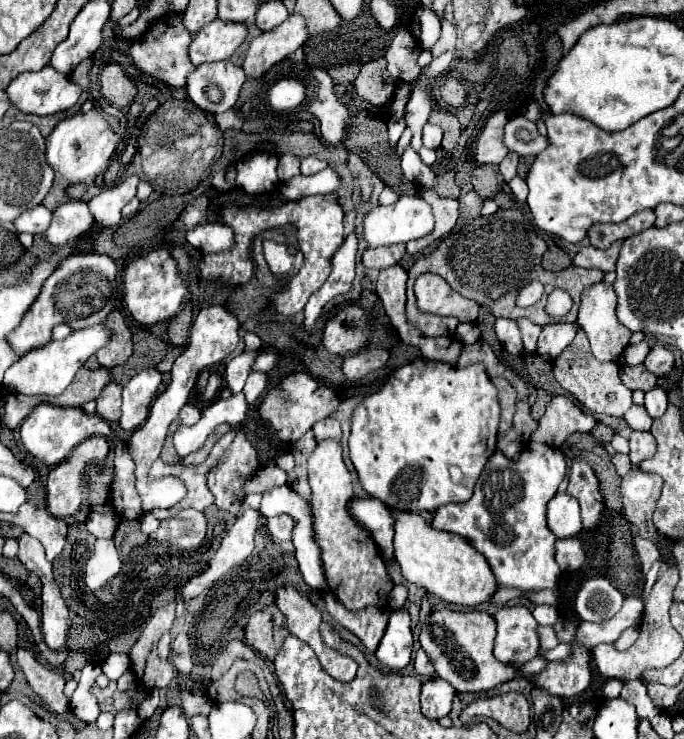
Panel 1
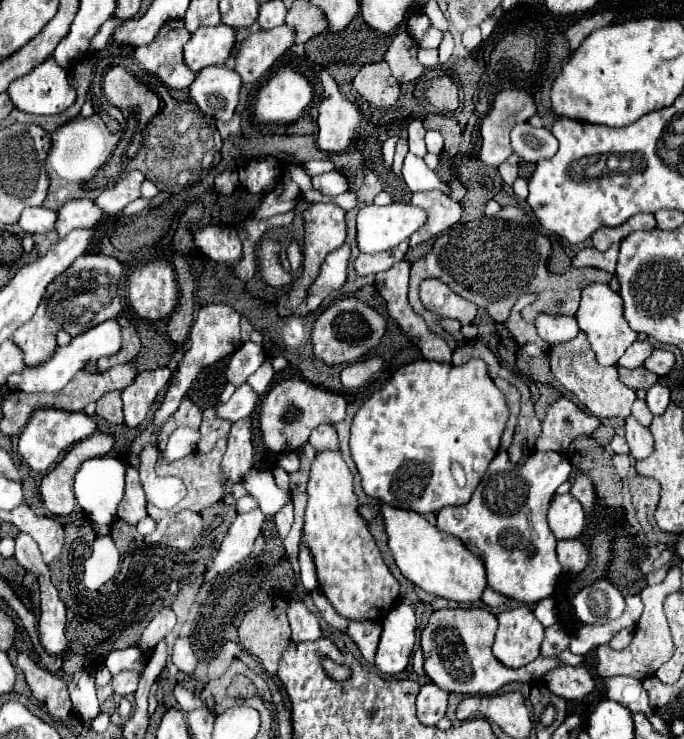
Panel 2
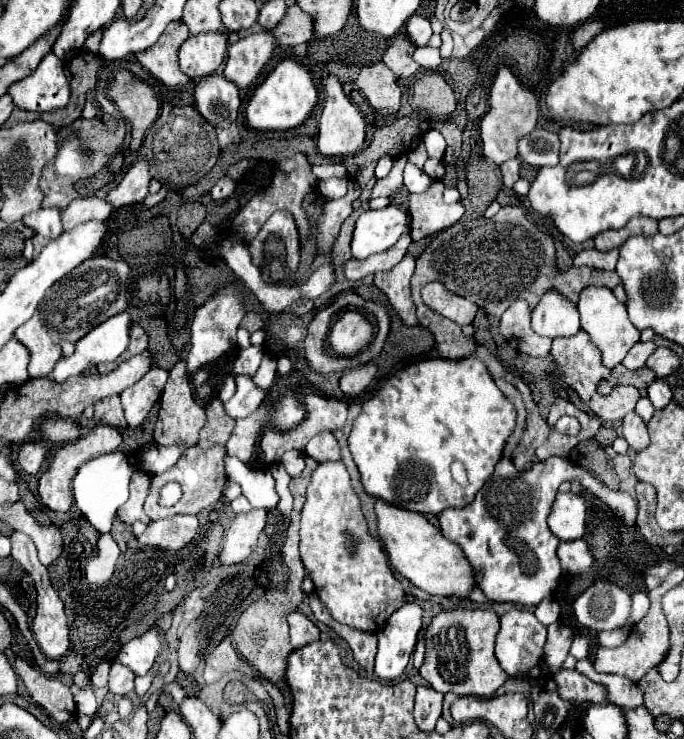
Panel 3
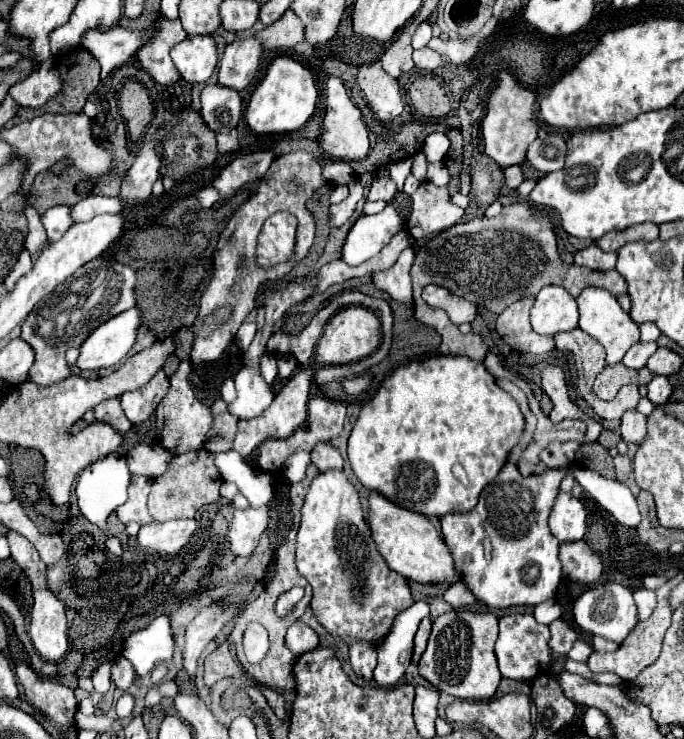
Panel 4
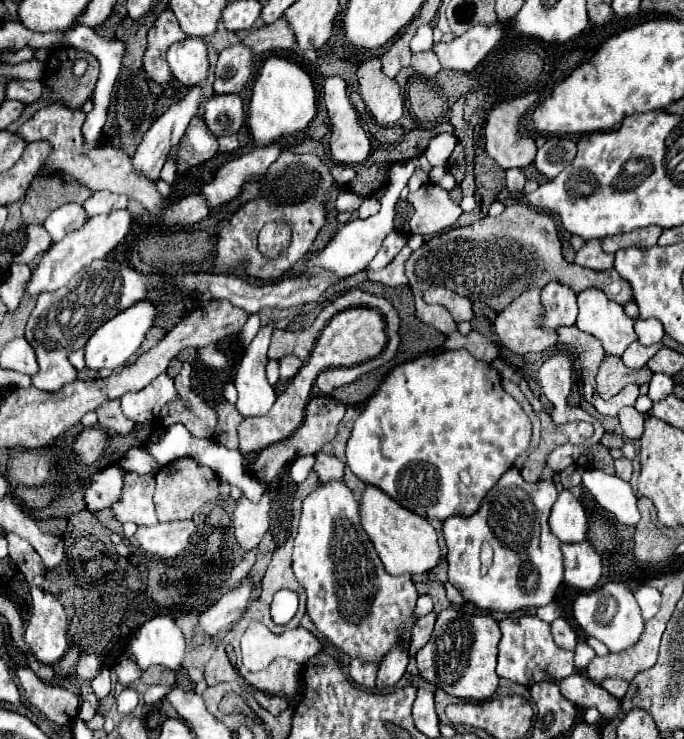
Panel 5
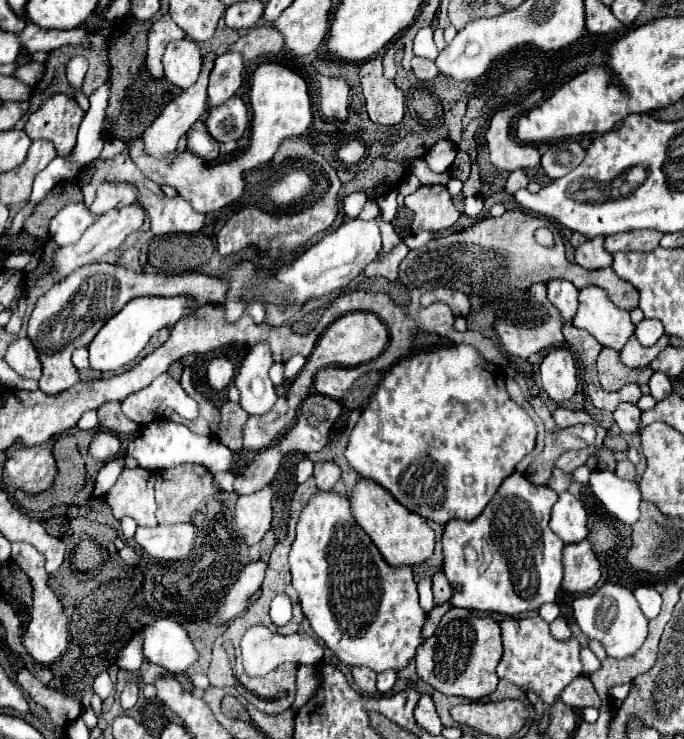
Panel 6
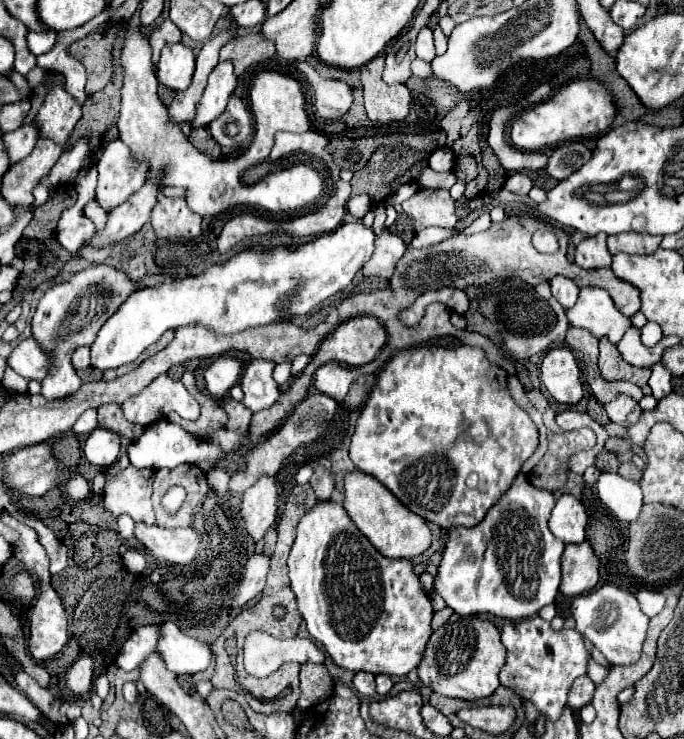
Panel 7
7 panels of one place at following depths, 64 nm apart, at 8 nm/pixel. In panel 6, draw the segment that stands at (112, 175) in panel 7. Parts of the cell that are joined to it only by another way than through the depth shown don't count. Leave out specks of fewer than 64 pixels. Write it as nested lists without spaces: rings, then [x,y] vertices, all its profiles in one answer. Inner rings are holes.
[[[110,138],[110,140],[106,140],[106,144],[104,144],[104,150],[102,150],[102,154],[100,154],[100,158],[110,158],[110,156],[116,156],[118,152],[124,152],[126,150],[126,142],[122,142],[122,140],[114,140],[114,138]],[[102,184],[96,192],[94,202],[90,204],[92,214],[104,214],[112,208],[128,206],[136,200],[136,194],[132,190],[132,184]]]

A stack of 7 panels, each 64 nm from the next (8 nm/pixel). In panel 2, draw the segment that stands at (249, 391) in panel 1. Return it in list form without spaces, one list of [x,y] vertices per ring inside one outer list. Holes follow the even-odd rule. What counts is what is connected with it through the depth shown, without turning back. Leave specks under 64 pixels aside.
[[[264,362],[250,378],[248,378],[248,384],[250,388],[258,394],[258,396],[264,396],[270,388],[270,382],[272,382],[272,376],[274,376],[274,370],[270,366],[270,362]]]

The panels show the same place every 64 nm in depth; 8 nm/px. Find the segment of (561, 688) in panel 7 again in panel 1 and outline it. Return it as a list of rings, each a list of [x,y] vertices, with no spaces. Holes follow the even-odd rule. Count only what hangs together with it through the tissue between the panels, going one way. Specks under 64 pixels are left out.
[[[504,606],[494,614],[498,624],[498,636],[494,644],[494,656],[500,662],[530,662],[540,650],[536,634],[538,622],[526,606]]]

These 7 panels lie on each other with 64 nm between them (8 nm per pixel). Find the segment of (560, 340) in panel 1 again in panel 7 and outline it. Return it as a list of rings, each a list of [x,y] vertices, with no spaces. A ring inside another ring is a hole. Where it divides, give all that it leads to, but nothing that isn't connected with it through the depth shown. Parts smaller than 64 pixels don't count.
[[[556,276],[550,280],[552,296],[562,304],[564,310],[570,310],[578,300],[578,286],[566,276]]]

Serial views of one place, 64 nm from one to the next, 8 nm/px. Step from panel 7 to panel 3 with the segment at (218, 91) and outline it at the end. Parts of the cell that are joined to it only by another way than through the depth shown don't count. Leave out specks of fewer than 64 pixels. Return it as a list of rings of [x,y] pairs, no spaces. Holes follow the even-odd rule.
[[[270,30],[240,38],[228,48],[224,76],[236,80],[240,88],[248,88],[270,62],[276,48],[276,36]]]

